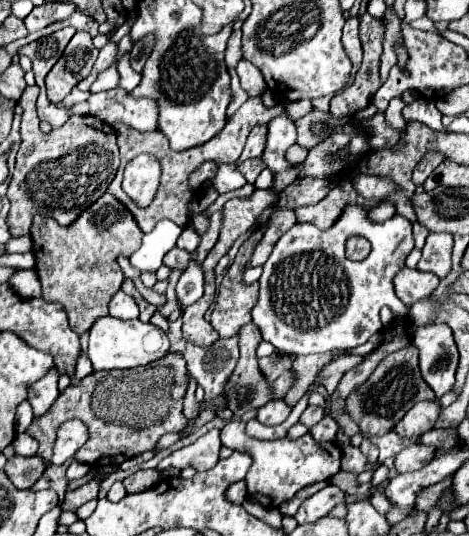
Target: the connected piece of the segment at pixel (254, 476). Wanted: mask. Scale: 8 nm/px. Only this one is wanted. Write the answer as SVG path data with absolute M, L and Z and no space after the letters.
M231 420L221 430L220 438L222 445L252 455L254 463L246 475L248 495L264 507L280 507L284 501L290 501L302 487L316 481L326 481L340 471L340 455L332 455L330 451L326 451L310 433L294 441L286 437L274 441L260 441L246 435L245 424Z

